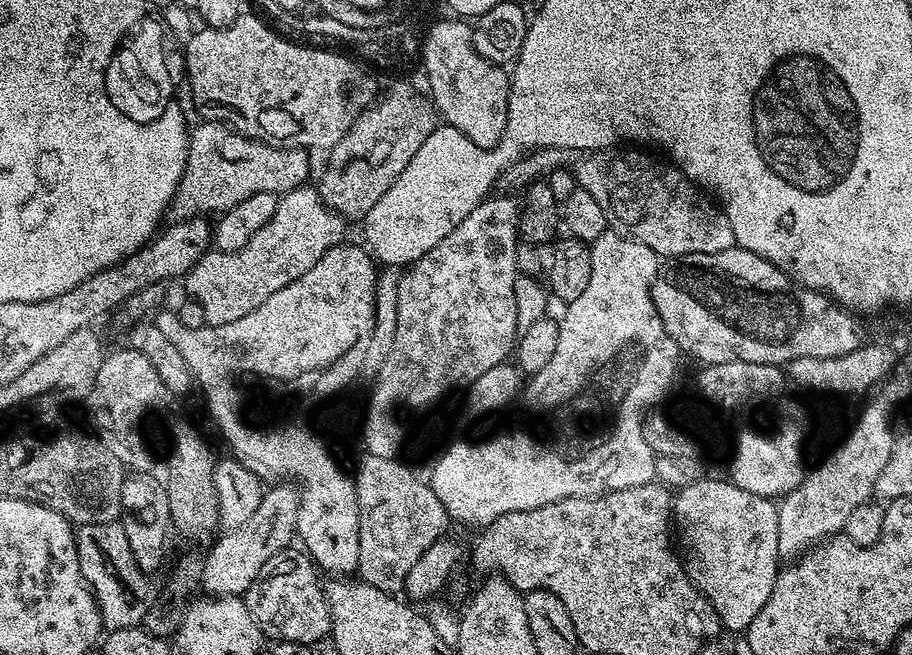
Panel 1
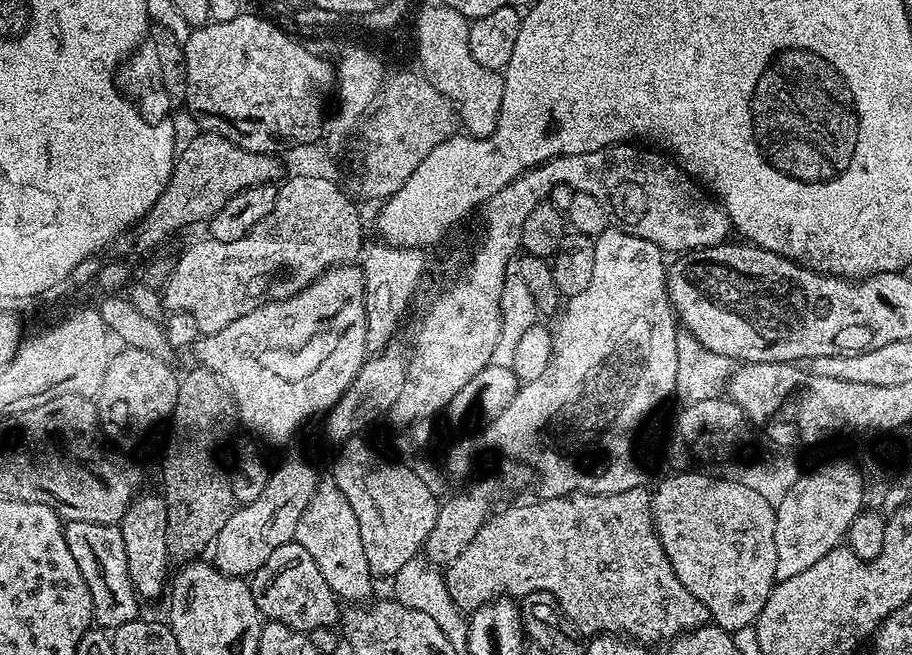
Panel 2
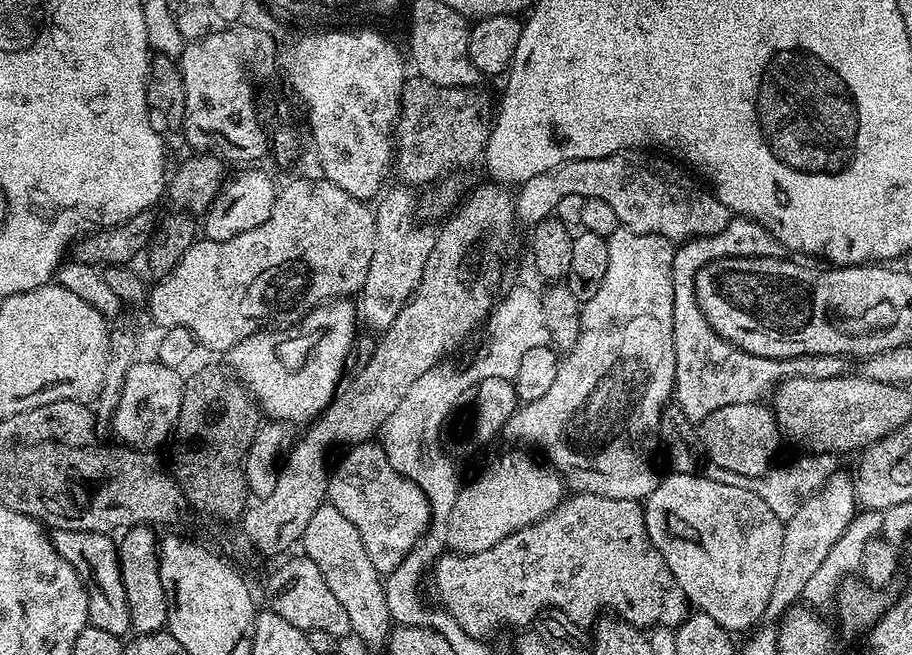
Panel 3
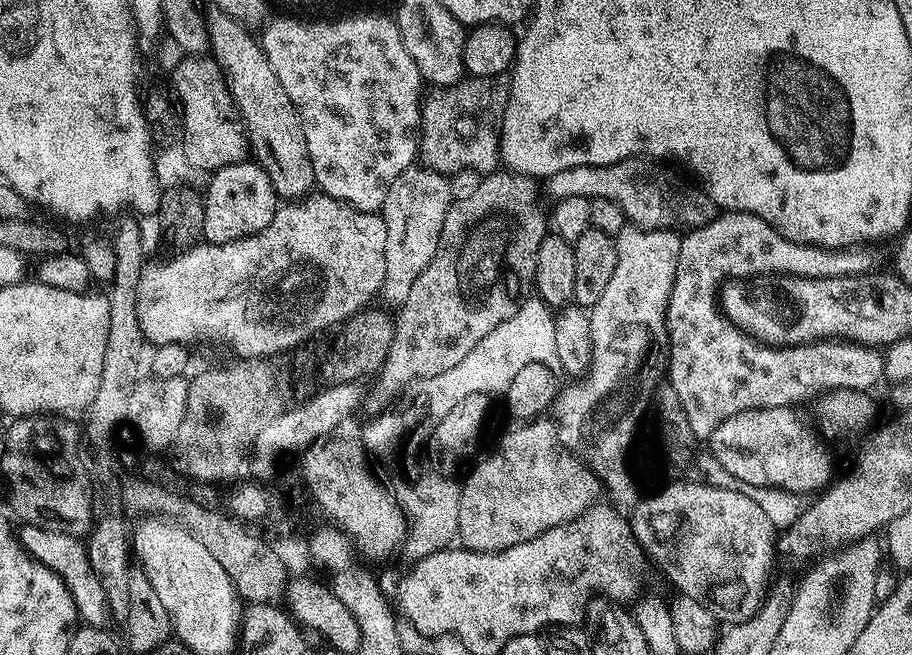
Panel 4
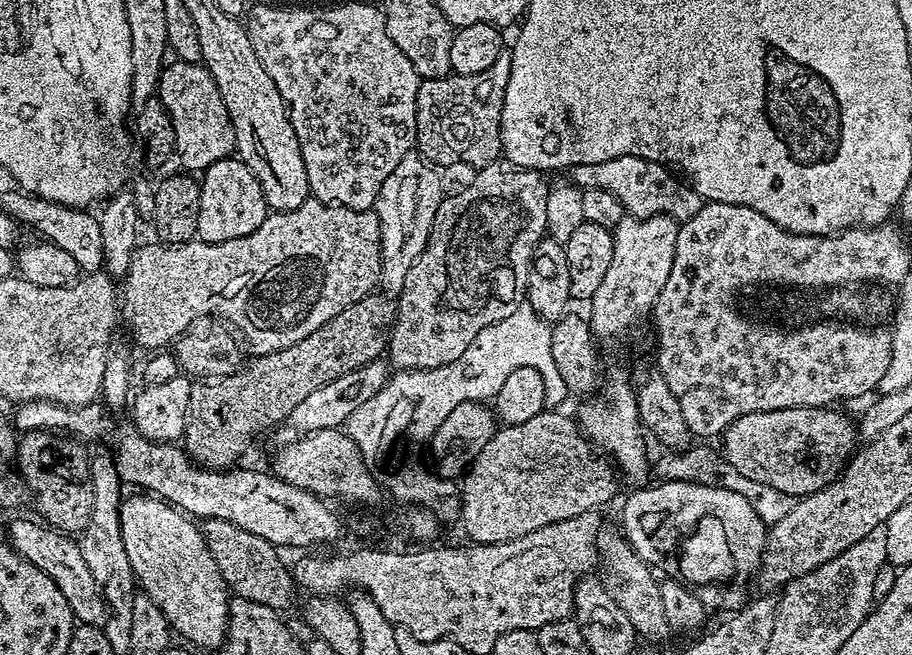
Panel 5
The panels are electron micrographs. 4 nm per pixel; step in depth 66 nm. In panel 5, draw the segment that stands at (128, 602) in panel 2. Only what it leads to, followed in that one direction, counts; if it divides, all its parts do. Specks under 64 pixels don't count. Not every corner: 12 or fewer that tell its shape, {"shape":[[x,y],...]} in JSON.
{"shape":[[16,520],[14,551],[62,590],[80,624],[103,628],[108,607],[79,543]]}

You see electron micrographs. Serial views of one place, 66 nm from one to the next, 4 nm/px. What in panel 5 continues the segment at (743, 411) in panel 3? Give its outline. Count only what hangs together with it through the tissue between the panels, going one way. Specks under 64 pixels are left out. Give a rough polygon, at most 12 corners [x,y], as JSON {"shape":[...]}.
{"shape":[[832,406],[742,414],[722,457],[795,498],[844,471],[857,429]]}

